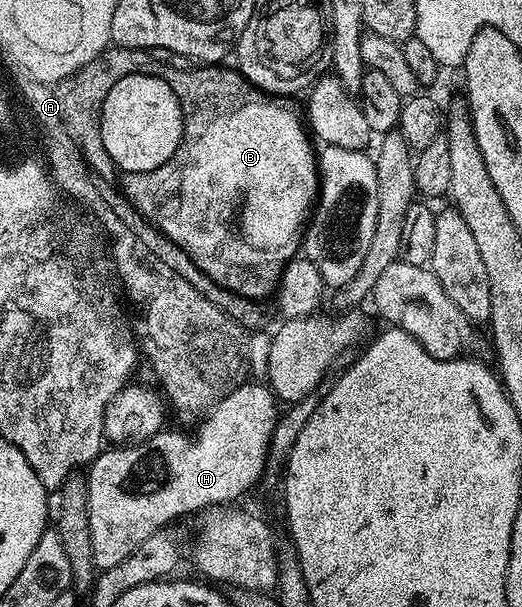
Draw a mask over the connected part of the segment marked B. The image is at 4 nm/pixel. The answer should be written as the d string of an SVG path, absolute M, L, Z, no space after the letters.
M110 46L91 65L115 70L116 79L136 74L154 76L168 83L178 96L184 114L182 140L162 169L176 185L176 206L180 210L188 206L184 218L196 218L196 226L192 226L196 230L194 264L200 262L200 246L208 246L216 230L228 234L228 250L240 250L245 268L256 258L270 260L286 249L300 221L309 217L319 191L318 156L313 141L303 121L292 118L287 103L278 103L281 101L275 95L257 89L235 67L226 68L224 64L204 64L184 71L155 61L146 50Z

